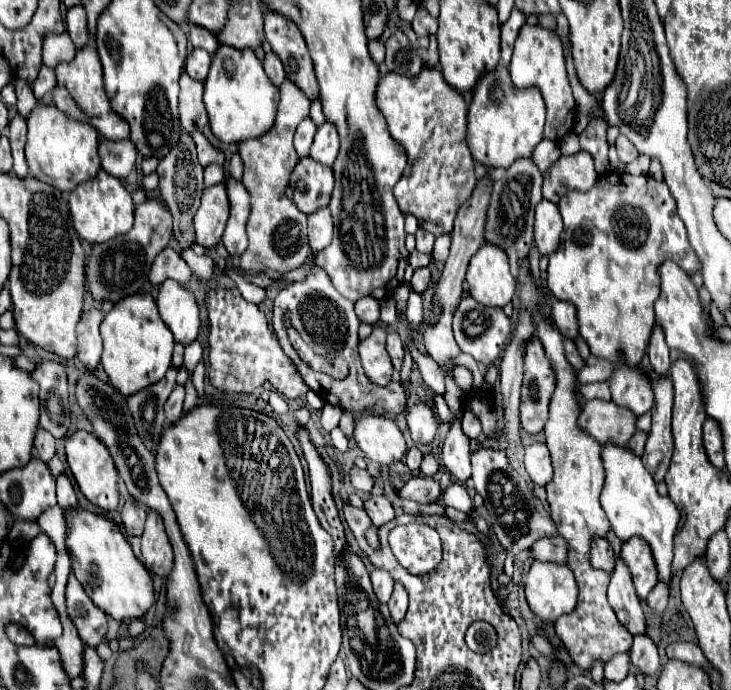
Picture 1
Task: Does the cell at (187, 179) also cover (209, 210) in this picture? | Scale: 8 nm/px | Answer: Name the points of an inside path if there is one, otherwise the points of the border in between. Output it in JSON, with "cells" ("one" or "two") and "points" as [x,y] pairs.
{"cells":"two","points":[[194,243],[194,226],[192,219],[194,218],[195,212],[199,209],[204,189]]}

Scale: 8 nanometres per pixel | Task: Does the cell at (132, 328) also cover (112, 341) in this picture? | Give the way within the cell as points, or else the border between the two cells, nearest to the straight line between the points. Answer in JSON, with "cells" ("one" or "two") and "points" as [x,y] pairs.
{"cells":"one","points":[[114,347]]}

